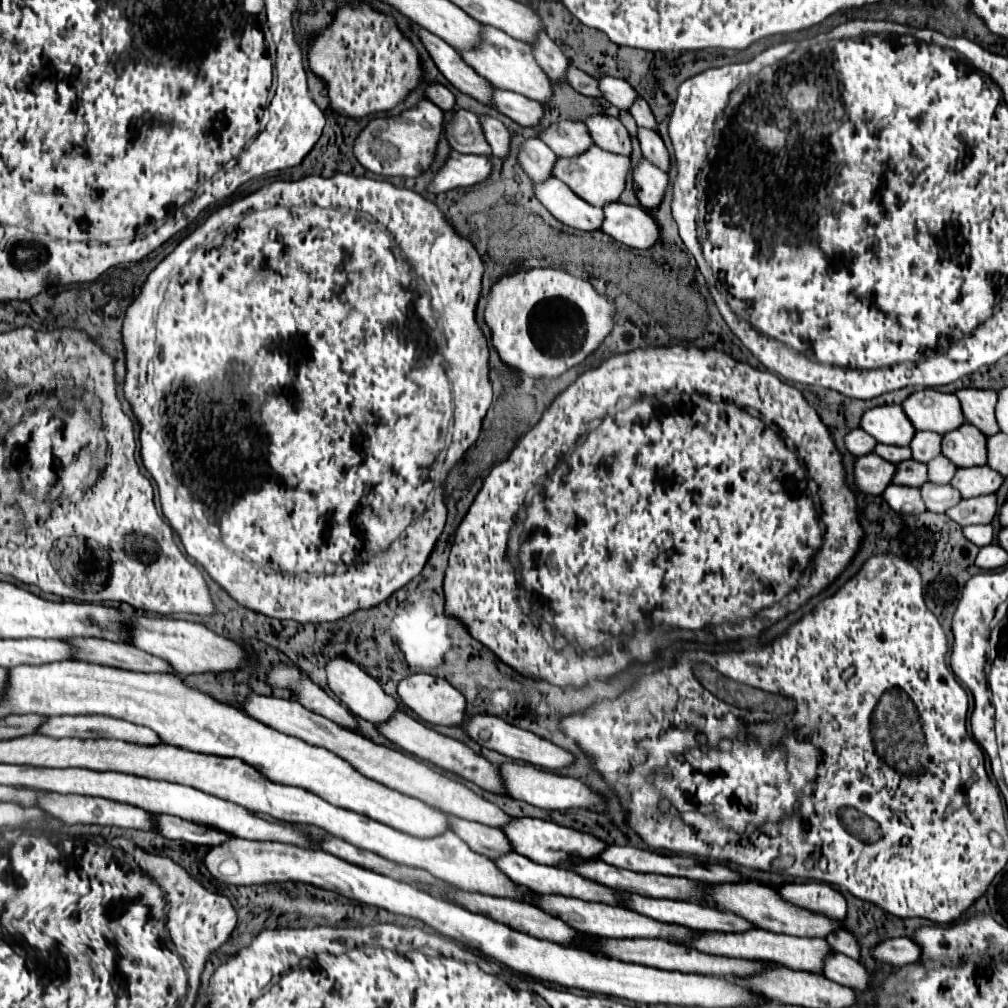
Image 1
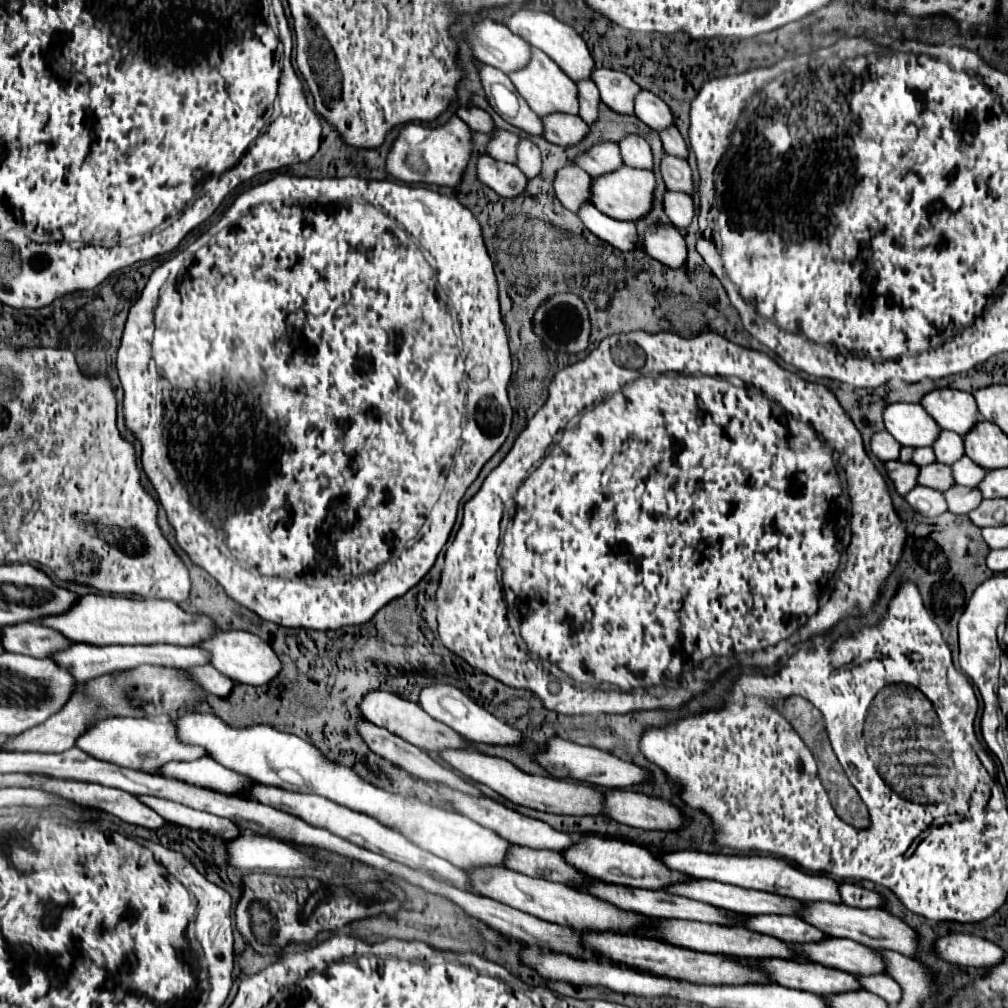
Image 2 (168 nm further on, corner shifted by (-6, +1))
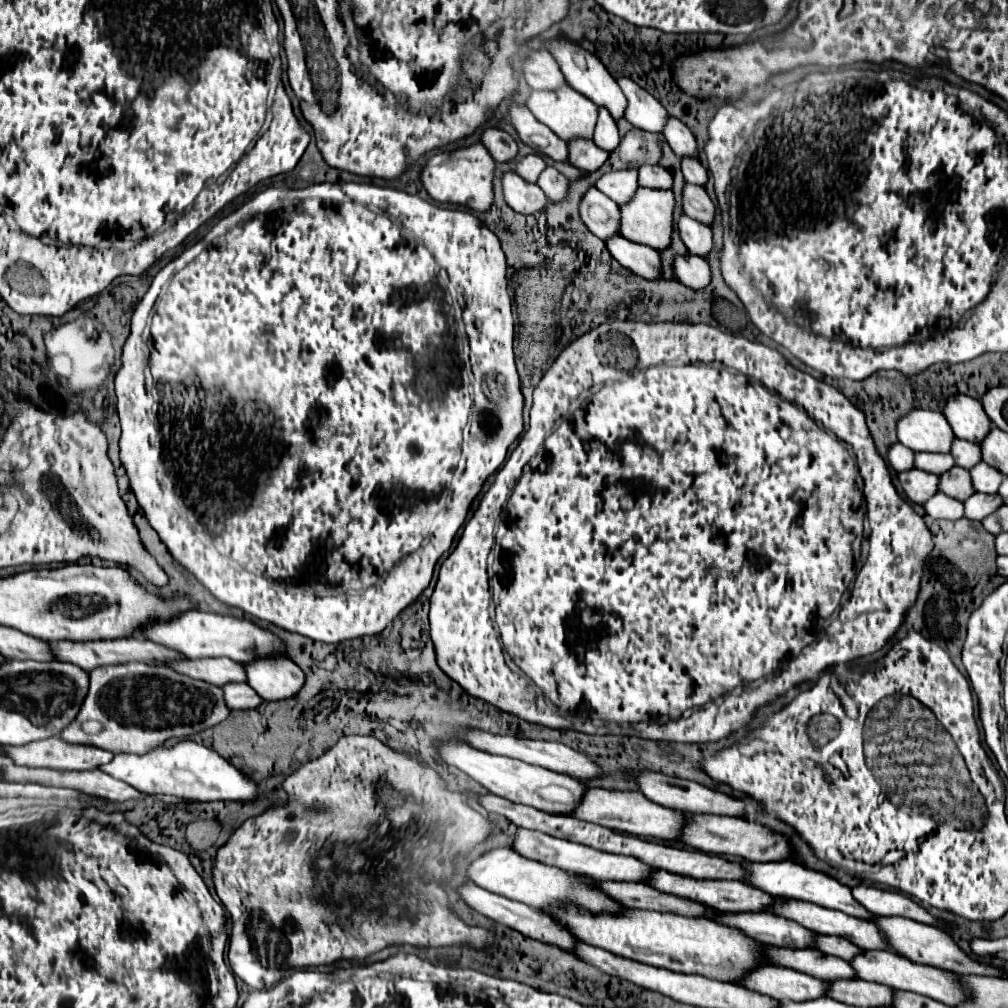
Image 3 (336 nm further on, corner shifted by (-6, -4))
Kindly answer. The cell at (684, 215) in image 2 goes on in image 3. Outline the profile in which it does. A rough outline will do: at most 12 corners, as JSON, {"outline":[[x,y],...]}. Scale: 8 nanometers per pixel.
{"outline":[[680,214],[680,238],[690,254],[712,250],[712,232],[686,214]]}

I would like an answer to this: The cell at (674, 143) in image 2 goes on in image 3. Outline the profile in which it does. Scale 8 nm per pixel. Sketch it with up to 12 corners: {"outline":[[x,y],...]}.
{"outline":[[682,158],[682,174],[690,184],[704,186],[706,168]]}

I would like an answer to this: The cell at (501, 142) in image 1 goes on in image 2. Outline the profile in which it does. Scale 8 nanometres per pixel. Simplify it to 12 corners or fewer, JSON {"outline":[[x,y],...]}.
{"outline":[[520,139],[518,167],[530,179],[542,171],[540,149]]}

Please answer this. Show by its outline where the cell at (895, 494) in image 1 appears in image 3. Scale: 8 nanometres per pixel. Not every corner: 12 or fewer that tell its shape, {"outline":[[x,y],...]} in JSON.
{"outline":[[936,494],[924,510],[936,520],[962,518],[962,502]]}

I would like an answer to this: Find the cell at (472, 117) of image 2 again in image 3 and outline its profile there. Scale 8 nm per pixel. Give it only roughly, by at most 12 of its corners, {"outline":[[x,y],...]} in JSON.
{"outline":[[486,128],[482,144],[492,158],[508,162],[518,152],[512,136]]}

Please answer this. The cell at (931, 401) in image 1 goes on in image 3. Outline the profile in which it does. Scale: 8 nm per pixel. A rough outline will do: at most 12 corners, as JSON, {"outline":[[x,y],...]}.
{"outline":[[956,394],[942,408],[956,438],[980,444],[990,430],[976,398]]}

